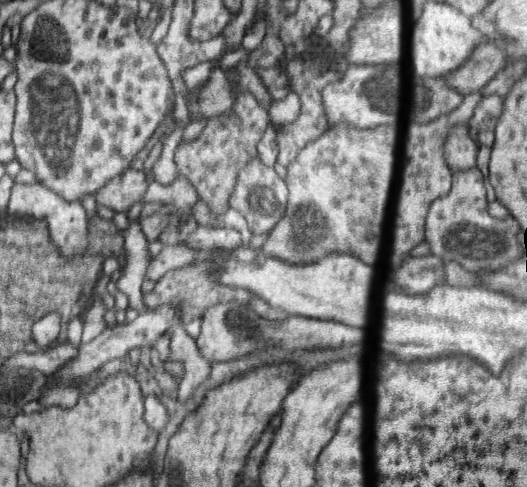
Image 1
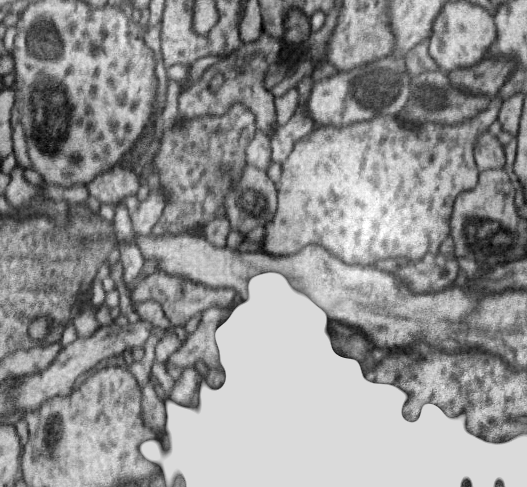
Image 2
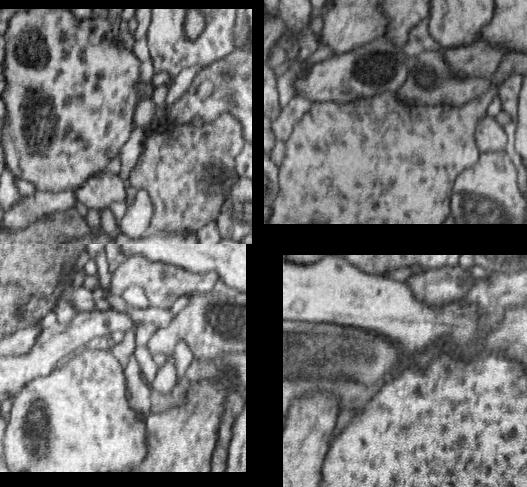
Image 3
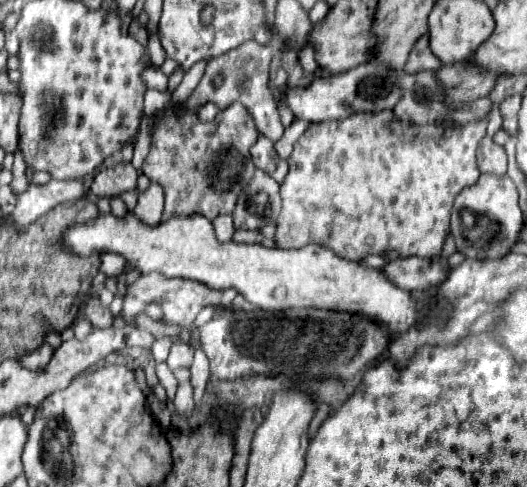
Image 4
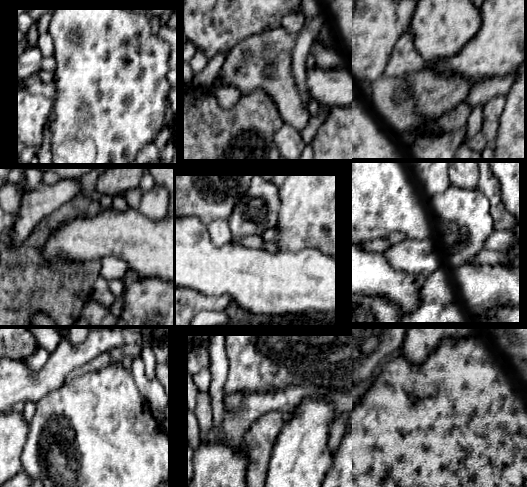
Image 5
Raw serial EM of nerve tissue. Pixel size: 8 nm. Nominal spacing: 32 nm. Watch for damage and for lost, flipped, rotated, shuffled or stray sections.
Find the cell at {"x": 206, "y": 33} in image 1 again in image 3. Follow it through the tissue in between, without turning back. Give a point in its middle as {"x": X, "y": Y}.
{"x": 195, "y": 23}

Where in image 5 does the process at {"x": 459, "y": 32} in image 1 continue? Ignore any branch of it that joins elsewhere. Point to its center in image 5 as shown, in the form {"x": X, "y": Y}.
{"x": 444, "y": 23}

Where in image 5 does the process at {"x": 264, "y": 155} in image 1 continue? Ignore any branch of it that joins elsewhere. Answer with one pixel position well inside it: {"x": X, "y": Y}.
{"x": 288, "y": 139}

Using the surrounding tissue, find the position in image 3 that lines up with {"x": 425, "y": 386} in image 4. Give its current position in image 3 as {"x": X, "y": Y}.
{"x": 444, "y": 397}

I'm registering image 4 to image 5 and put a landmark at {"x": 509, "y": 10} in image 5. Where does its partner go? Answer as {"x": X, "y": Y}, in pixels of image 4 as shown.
{"x": 521, "y": 10}

